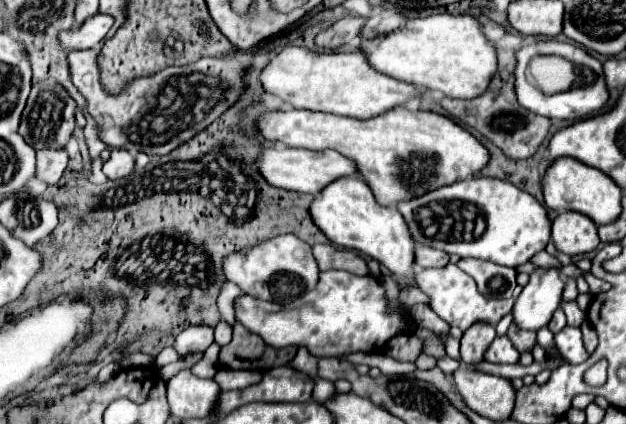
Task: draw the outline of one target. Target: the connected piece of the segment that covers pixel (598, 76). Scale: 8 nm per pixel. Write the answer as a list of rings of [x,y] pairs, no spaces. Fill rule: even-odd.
[[[552,40],[552,54],[558,54],[562,58],[568,58],[574,66],[576,66],[576,72],[578,72],[578,80],[574,84],[574,88],[570,90],[564,90],[564,92],[558,92],[558,94],[544,94],[540,92],[538,88],[534,88],[526,78],[524,78],[524,50],[534,50],[534,44],[526,44],[522,46],[522,50],[516,54],[518,58],[518,66],[516,66],[516,94],[518,94],[518,102],[528,108],[530,112],[534,114],[540,114],[540,116],[546,116],[546,118],[558,118],[558,120],[572,120],[572,122],[578,122],[578,120],[584,120],[584,118],[592,118],[596,114],[600,114],[606,106],[608,106],[608,100],[610,100],[610,92],[606,88],[606,80],[604,80],[604,72],[602,72],[602,62],[598,62],[594,56],[586,54],[582,48],[578,46],[572,46],[572,44],[562,44],[562,42],[556,42]]]

